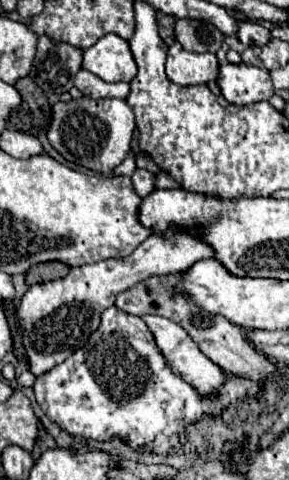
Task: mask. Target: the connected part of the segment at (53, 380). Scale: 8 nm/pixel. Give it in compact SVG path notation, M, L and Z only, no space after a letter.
M108 307L100 317L100 327L90 335L86 345L72 353L64 363L52 367L48 373L36 377L34 393L40 409L52 419L60 429L68 431L74 437L106 441L112 437L120 437L130 441L132 447L146 447L156 453L168 455L178 445L178 435L188 421L198 421L204 413L220 413L228 403L256 393L258 387L242 377L230 375L224 387L220 387L214 395L200 395L192 385L174 375L164 357L156 353L156 345L152 341L152 333L140 317L126 315L118 307Z

